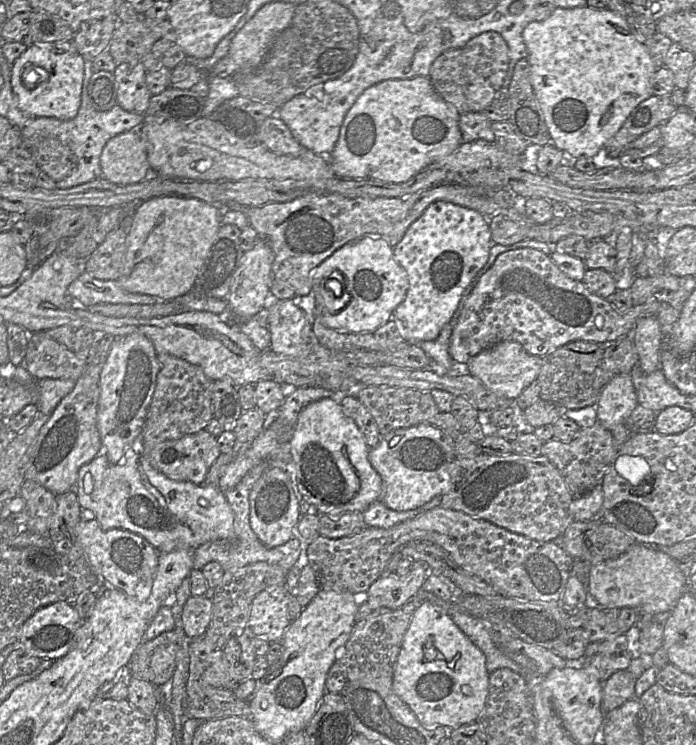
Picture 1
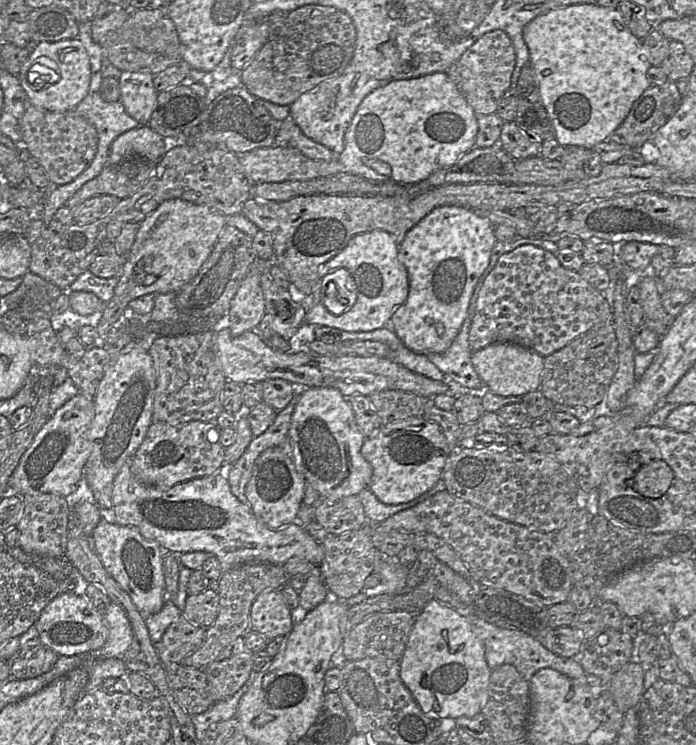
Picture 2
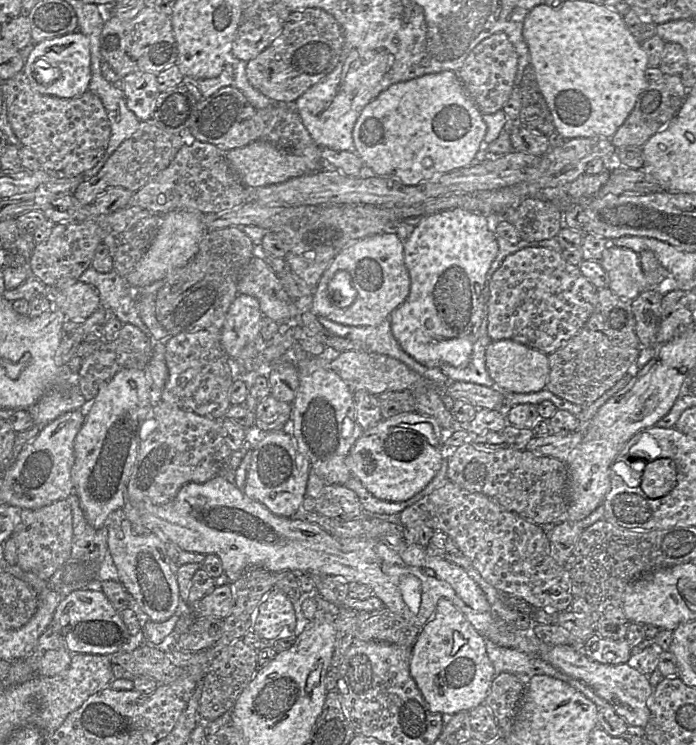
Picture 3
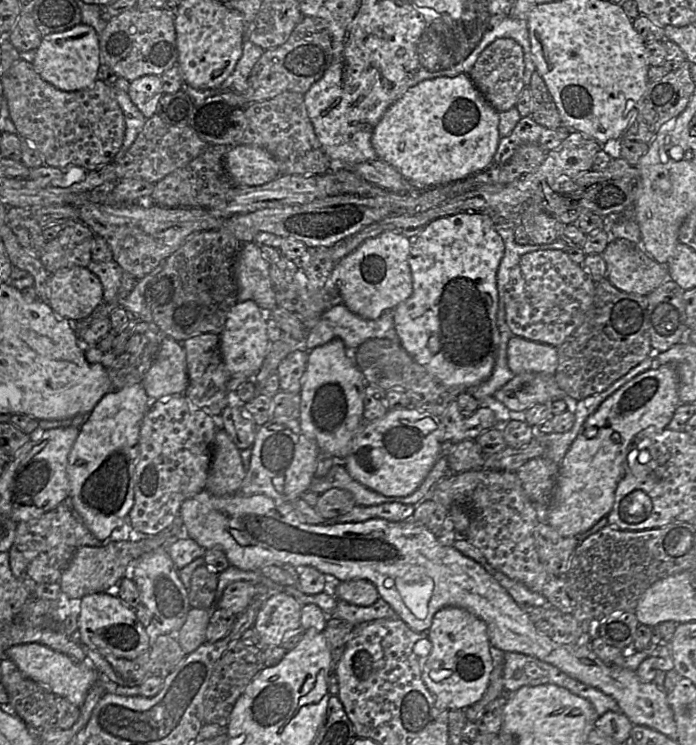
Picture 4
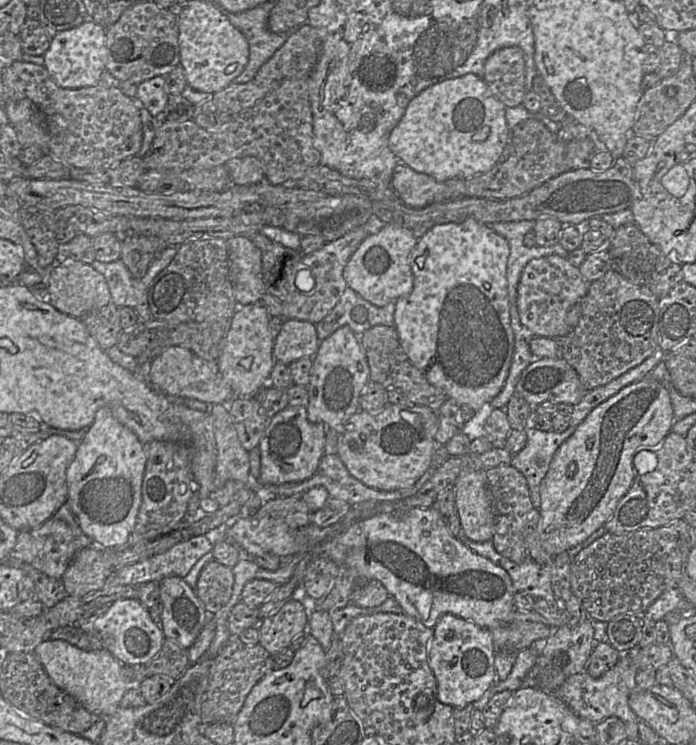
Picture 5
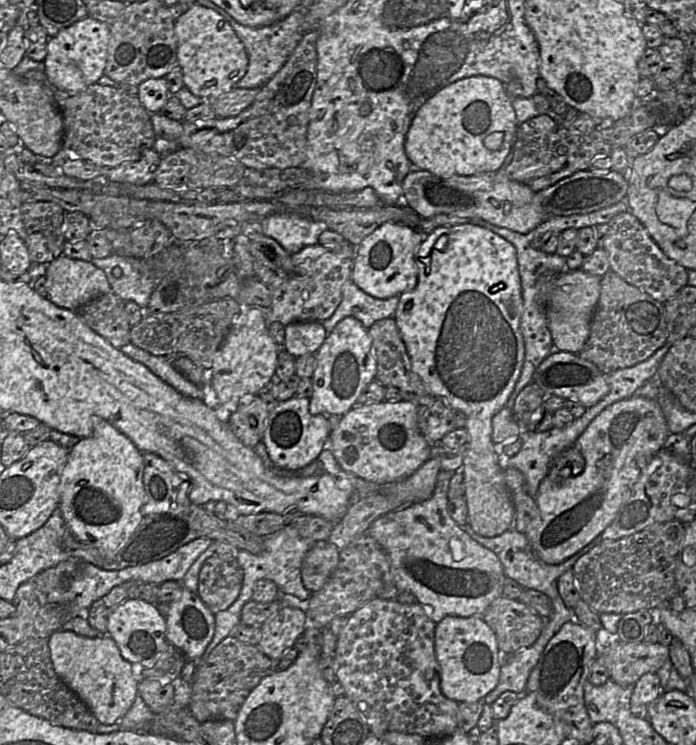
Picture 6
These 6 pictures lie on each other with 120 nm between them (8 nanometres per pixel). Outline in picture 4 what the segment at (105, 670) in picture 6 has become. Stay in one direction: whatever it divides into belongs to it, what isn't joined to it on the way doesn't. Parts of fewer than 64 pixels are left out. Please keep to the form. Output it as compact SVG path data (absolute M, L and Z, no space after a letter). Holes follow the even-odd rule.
M39 643L17 644L8 648L5 656L28 678L80 708L91 687L101 676L88 662L76 662L71 657Z

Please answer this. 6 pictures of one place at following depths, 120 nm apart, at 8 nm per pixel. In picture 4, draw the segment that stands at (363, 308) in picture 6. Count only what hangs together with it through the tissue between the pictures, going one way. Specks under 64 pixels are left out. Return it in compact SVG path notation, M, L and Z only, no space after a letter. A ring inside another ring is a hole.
M342 302L332 303L322 313L317 324L308 330L304 347L305 350L312 350L336 338L341 339L351 351L374 338L398 342L393 310L386 310L379 318L369 320L354 314Z

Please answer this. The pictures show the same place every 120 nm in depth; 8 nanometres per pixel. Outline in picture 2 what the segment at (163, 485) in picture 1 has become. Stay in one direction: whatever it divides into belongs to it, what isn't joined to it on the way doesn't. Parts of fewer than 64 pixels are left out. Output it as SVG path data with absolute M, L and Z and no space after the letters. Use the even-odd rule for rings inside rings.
M133 457L121 467L113 482L112 510L115 524L137 528L142 536L159 544L165 553L180 555L186 552L204 551L215 556L221 572L246 562L262 562L282 565L292 558L302 559L319 566L324 557L321 543L310 536L304 528L291 523L278 530L272 530L252 512L250 505L241 503L230 490L228 479L219 472L195 478L170 488L159 488L139 481L132 471Z

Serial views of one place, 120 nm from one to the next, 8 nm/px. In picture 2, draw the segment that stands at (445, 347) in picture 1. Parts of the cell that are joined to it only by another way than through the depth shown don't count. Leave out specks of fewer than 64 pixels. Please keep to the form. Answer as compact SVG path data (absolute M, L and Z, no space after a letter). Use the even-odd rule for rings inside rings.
M473 315L465 318L461 329L451 346L443 353L426 354L449 380L456 382L469 391L484 391L483 383L472 364L472 350L469 346L469 330Z

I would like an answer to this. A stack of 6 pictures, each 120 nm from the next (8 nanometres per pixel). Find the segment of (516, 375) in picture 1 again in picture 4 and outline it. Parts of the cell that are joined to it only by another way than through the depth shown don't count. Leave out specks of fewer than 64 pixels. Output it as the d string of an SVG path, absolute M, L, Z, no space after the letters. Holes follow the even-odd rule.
M513 335L507 344L507 363L514 375L526 372L553 375L558 363L557 348Z

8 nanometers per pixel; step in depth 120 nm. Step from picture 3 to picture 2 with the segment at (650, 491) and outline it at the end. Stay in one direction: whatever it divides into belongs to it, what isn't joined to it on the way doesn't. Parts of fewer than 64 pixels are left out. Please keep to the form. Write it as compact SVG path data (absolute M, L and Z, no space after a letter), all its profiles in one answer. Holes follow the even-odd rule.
M653 460L637 470L633 488L644 497L657 499L667 492L673 478L674 472L665 461Z

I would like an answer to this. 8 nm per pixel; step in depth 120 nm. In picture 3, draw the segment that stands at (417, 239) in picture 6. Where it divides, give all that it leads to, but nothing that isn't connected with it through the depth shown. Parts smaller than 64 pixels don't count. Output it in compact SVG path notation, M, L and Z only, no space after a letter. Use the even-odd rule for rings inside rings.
M379 233L359 239L342 249L321 276L313 295L311 312L346 326L376 326L388 319L401 306L410 293L410 275L404 261L404 240L395 233ZM338 271L347 271L357 292L355 301L347 308L335 306L328 295L328 284Z

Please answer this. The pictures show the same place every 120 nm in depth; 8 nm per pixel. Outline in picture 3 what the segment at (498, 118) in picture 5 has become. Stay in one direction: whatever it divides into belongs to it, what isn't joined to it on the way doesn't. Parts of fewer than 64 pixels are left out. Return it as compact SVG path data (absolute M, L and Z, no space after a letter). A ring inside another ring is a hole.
M457 73L427 74L391 85L363 108L353 128L354 151L374 175L396 178L405 185L418 185L488 158L488 151L483 148L487 127L482 115ZM427 157L434 161L431 167L423 164Z

